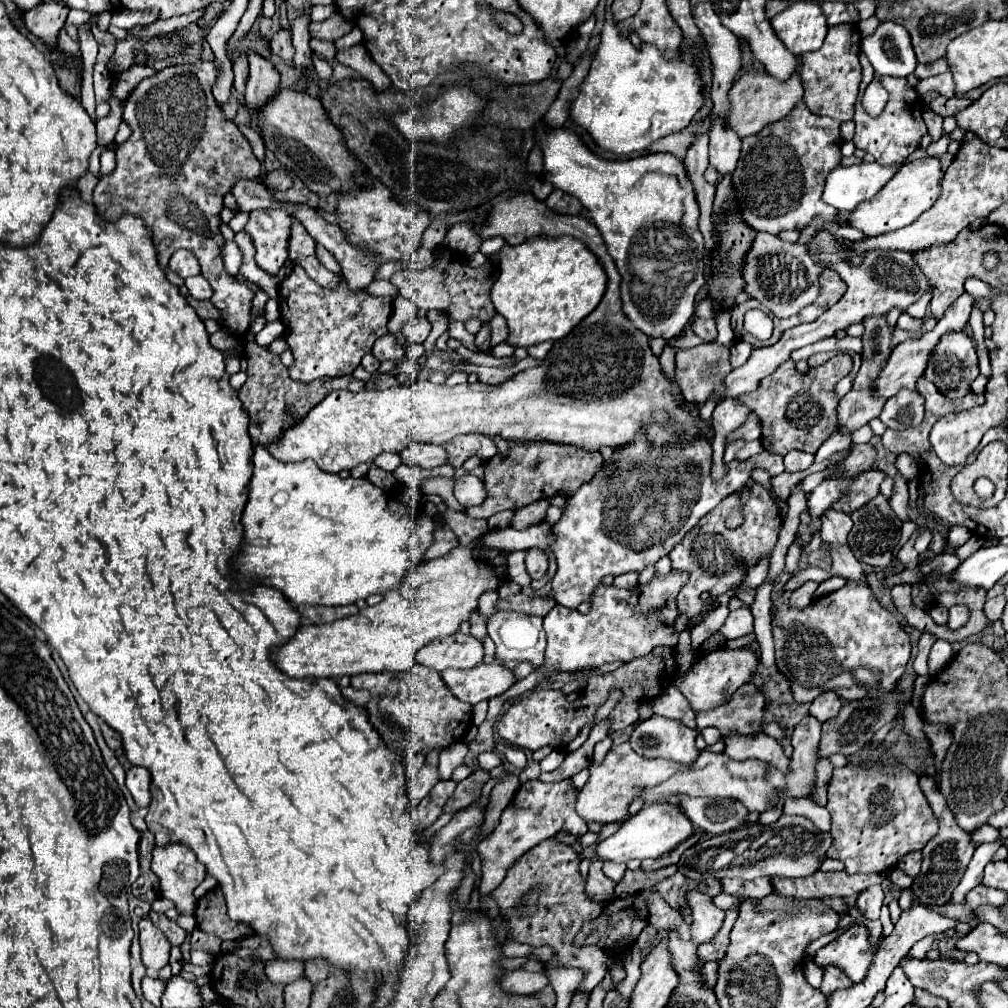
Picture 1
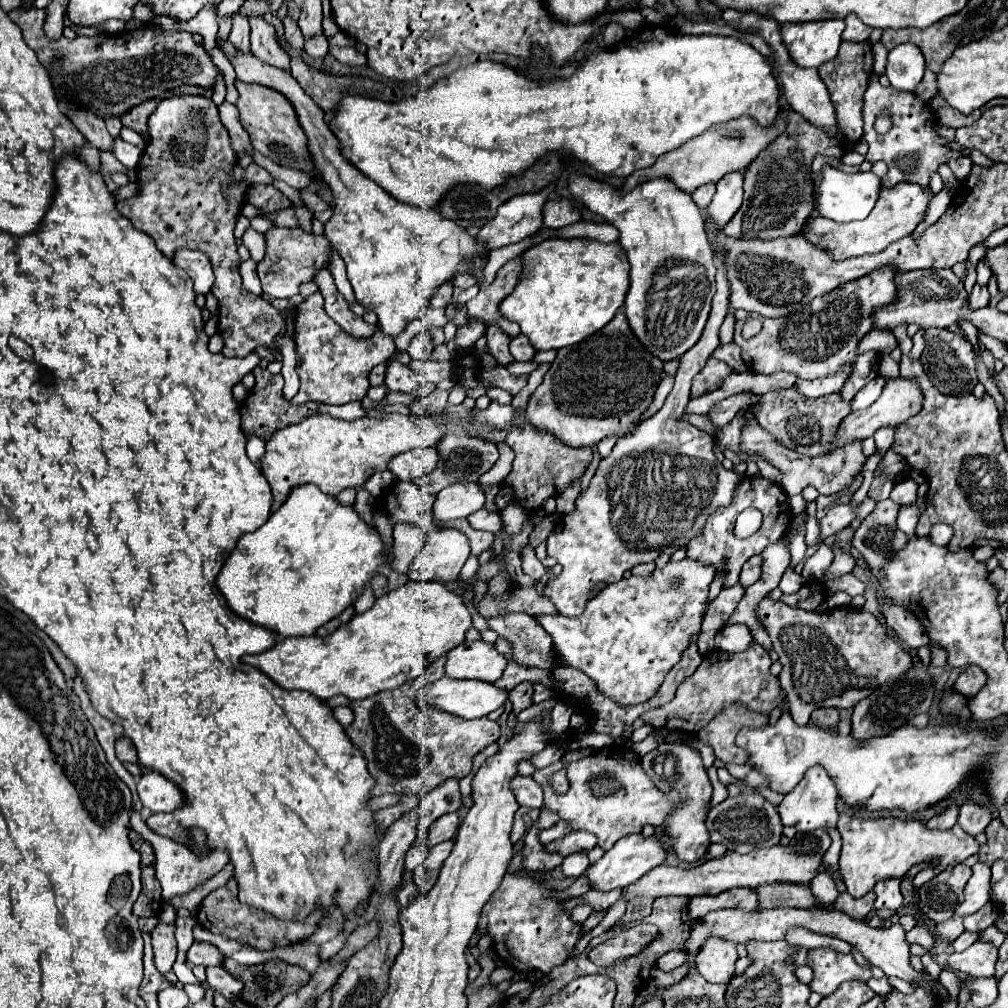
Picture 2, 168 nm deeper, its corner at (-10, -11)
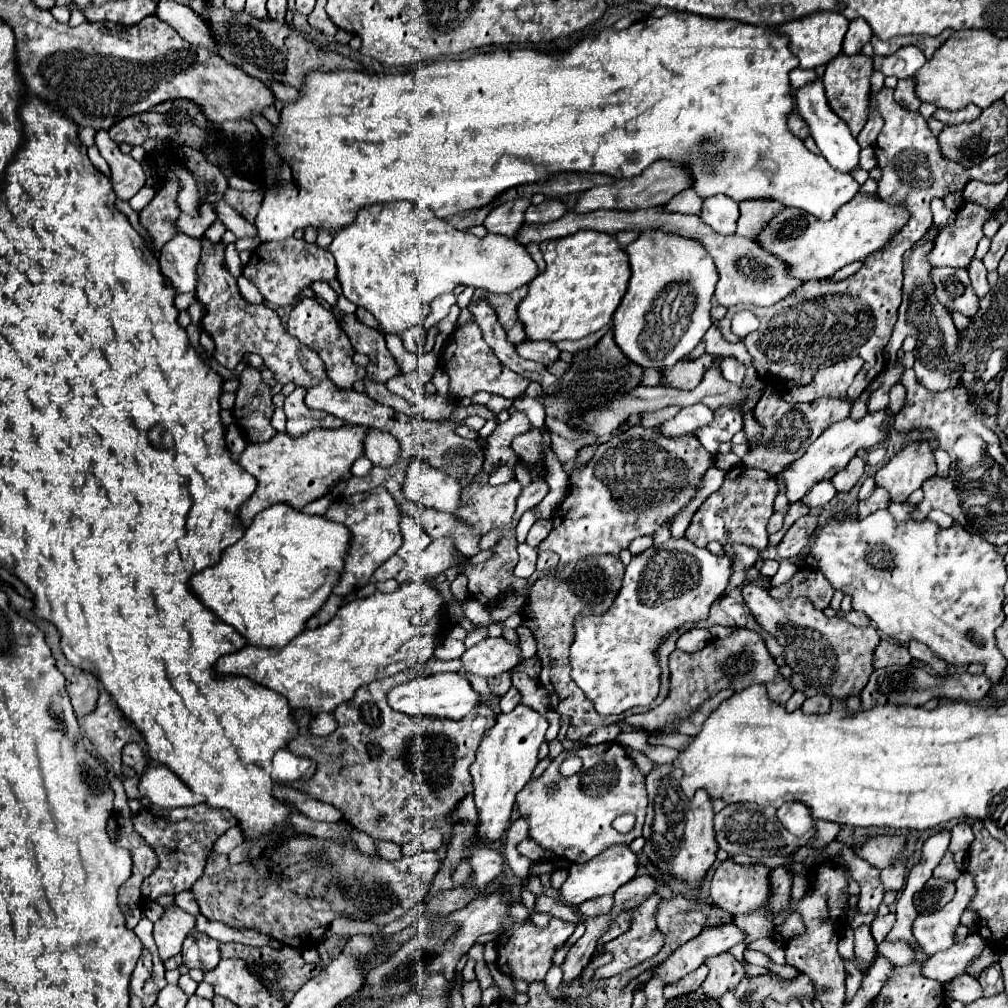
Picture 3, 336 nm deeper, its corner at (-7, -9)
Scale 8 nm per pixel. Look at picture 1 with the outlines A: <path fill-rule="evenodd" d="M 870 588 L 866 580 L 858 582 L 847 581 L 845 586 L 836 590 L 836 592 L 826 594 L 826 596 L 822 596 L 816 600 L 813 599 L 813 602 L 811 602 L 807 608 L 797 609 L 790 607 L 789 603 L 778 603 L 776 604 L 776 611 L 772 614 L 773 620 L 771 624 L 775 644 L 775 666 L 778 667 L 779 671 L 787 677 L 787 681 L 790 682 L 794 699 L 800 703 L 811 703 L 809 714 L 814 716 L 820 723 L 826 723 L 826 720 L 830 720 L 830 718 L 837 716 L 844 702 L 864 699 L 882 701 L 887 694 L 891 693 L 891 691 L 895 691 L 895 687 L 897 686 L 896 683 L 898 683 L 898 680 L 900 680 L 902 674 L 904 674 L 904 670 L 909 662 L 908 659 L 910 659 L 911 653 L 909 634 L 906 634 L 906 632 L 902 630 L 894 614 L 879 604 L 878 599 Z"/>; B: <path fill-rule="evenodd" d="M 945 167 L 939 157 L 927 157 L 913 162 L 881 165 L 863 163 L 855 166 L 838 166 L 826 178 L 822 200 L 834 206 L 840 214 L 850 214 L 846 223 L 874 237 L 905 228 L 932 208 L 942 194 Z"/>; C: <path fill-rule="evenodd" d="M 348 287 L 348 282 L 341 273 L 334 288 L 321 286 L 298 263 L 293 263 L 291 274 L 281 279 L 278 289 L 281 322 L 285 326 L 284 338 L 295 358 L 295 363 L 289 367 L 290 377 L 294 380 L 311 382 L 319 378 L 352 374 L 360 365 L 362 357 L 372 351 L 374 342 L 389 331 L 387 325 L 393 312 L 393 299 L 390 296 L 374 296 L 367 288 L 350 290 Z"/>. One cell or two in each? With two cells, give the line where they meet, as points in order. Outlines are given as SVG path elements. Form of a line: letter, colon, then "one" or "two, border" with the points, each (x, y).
A: two, border (844, 701), (833, 691), (827, 690), (822, 691), (811, 703)
B: two, border (903, 163), (871, 198), (862, 201), (851, 213)
C: one

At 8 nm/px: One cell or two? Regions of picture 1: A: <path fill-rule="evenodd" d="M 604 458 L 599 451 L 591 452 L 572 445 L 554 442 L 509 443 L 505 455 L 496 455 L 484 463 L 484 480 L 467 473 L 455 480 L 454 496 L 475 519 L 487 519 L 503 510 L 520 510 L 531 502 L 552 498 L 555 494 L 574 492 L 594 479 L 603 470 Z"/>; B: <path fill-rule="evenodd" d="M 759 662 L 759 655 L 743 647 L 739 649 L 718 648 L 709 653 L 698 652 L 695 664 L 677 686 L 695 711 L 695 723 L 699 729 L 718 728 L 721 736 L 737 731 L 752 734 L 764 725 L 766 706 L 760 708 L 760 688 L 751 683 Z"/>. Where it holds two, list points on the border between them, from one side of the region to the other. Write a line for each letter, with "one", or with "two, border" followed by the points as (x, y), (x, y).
A: two, border (483, 480), (482, 483), (487, 492), (485, 500), (480, 505), (470, 506), (465, 509)
B: two, border (750, 683), (747, 682), (740, 685), (724, 703), (695, 713)

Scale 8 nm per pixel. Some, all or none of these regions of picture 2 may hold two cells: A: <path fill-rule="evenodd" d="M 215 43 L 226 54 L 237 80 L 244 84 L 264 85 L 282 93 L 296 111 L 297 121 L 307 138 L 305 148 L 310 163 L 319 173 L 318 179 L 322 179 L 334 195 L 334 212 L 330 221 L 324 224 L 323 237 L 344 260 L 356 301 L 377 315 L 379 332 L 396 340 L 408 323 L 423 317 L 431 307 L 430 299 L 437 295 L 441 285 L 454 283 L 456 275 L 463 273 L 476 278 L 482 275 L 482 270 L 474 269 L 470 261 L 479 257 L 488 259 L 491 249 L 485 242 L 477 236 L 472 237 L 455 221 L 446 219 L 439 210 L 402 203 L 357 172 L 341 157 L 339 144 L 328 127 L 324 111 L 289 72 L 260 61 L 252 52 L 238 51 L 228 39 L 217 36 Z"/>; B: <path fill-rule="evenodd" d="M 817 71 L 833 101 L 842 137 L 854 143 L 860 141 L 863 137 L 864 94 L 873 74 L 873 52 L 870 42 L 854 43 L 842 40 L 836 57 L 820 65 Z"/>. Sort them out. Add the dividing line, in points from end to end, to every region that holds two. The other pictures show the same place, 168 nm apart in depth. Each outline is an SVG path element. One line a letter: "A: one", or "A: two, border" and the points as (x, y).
A: one
B: one

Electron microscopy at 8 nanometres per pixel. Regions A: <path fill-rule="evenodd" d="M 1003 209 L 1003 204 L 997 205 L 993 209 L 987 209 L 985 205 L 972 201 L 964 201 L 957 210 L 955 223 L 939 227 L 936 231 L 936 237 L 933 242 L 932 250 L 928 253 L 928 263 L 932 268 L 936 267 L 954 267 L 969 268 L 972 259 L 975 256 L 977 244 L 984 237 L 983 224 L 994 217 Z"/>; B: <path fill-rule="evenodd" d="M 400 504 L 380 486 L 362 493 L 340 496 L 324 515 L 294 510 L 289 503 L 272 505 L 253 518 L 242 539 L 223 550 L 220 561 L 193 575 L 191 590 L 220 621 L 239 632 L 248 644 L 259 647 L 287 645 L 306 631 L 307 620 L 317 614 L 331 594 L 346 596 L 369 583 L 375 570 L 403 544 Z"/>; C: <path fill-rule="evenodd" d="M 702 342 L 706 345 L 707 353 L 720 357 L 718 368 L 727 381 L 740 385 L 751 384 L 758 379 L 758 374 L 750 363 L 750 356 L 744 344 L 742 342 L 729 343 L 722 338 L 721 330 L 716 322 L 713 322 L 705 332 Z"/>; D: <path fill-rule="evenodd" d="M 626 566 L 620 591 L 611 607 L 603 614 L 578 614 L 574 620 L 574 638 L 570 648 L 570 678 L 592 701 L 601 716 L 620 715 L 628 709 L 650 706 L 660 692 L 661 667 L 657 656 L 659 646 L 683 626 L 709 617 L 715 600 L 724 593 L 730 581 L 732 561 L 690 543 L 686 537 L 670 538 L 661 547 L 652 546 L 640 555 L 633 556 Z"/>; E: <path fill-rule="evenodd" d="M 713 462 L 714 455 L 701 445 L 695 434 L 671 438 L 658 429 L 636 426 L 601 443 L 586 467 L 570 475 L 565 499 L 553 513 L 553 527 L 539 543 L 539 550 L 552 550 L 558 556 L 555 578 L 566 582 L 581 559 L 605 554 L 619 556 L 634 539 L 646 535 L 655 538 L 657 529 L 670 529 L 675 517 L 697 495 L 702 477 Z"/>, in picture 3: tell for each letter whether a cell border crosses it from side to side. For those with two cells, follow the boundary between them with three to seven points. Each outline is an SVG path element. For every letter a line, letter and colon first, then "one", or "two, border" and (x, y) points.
A: one
B: two, border (323, 517), (342, 522), (350, 536), (349, 550), (333, 593)
C: two, border (720, 358), (725, 355), (734, 356), (745, 368), (744, 382)
D: one
E: one

